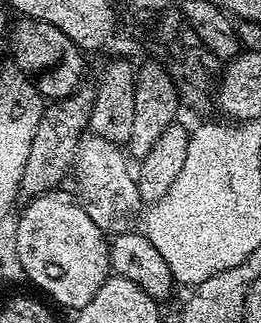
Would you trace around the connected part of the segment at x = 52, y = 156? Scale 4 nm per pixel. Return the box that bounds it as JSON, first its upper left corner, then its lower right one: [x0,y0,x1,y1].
[20,88,93,199]

